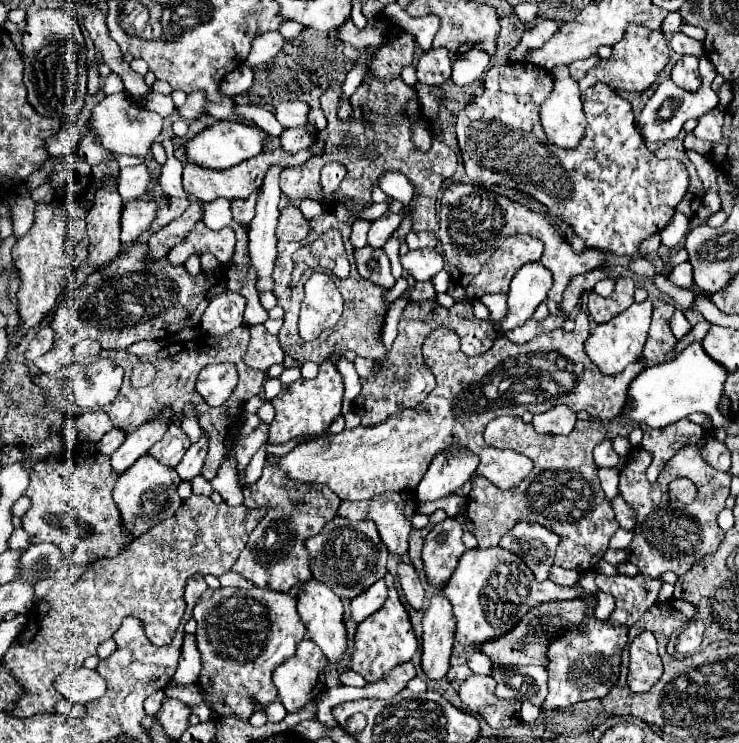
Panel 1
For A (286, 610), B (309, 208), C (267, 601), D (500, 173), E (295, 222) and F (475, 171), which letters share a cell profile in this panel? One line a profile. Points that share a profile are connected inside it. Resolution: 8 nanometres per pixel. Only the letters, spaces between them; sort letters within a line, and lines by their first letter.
A C
B
D F
E

